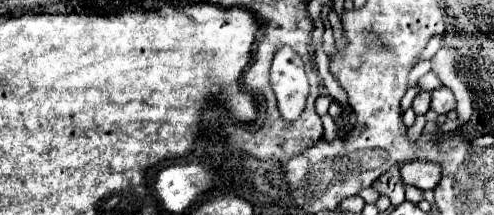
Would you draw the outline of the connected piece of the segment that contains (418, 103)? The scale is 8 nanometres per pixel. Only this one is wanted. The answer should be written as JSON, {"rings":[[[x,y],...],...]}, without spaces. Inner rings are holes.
{"rings":[[[419,92],[415,96],[411,108],[415,110],[415,114],[425,114],[429,110],[429,102],[431,102],[431,94],[429,92]]]}

